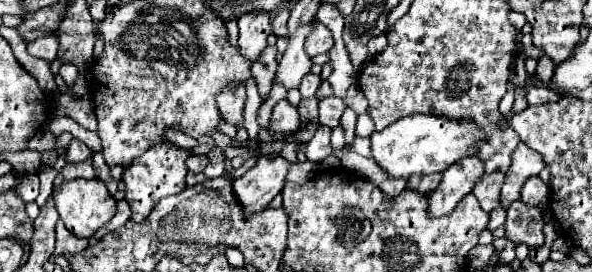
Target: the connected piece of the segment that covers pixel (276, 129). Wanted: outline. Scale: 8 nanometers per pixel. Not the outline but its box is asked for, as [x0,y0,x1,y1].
[270,99,300,135]

